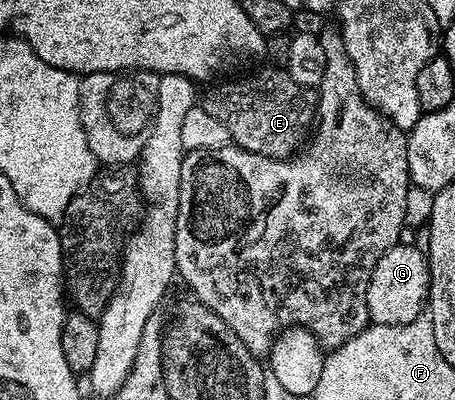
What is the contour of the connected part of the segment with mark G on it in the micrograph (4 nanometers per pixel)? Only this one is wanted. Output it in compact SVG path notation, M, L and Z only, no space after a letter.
M400 243L393 246L381 259L377 259L377 267L373 267L373 275L369 279L369 291L367 292L367 306L371 321L377 325L404 325L413 323L424 312L427 304L427 292L431 286L431 276L427 266L427 254L422 248L415 245Z

